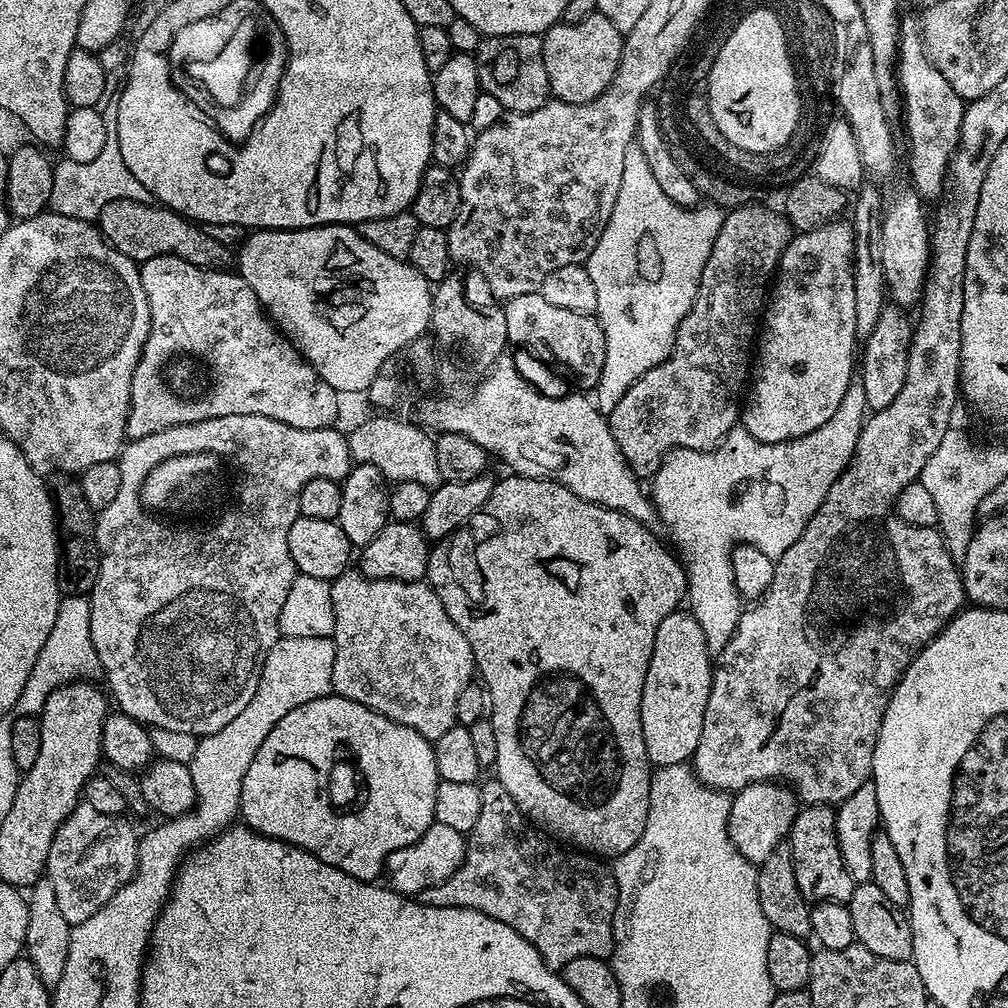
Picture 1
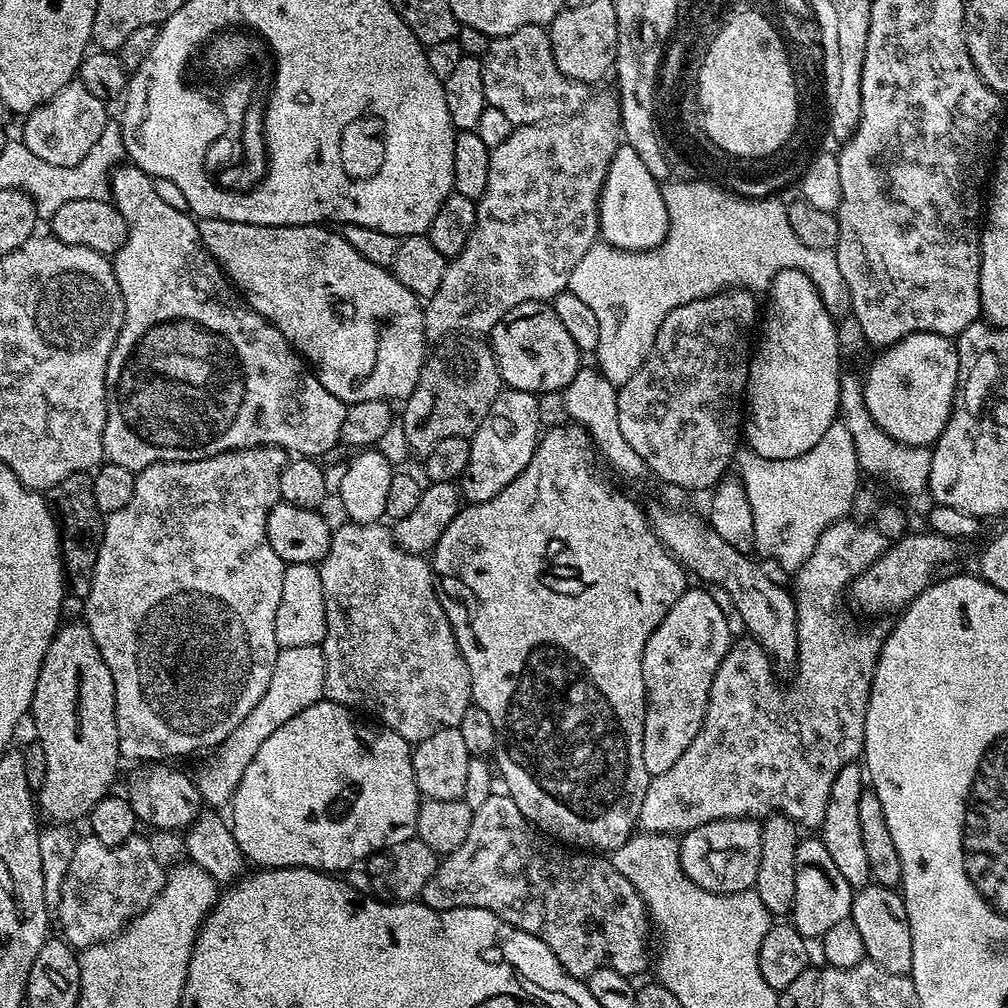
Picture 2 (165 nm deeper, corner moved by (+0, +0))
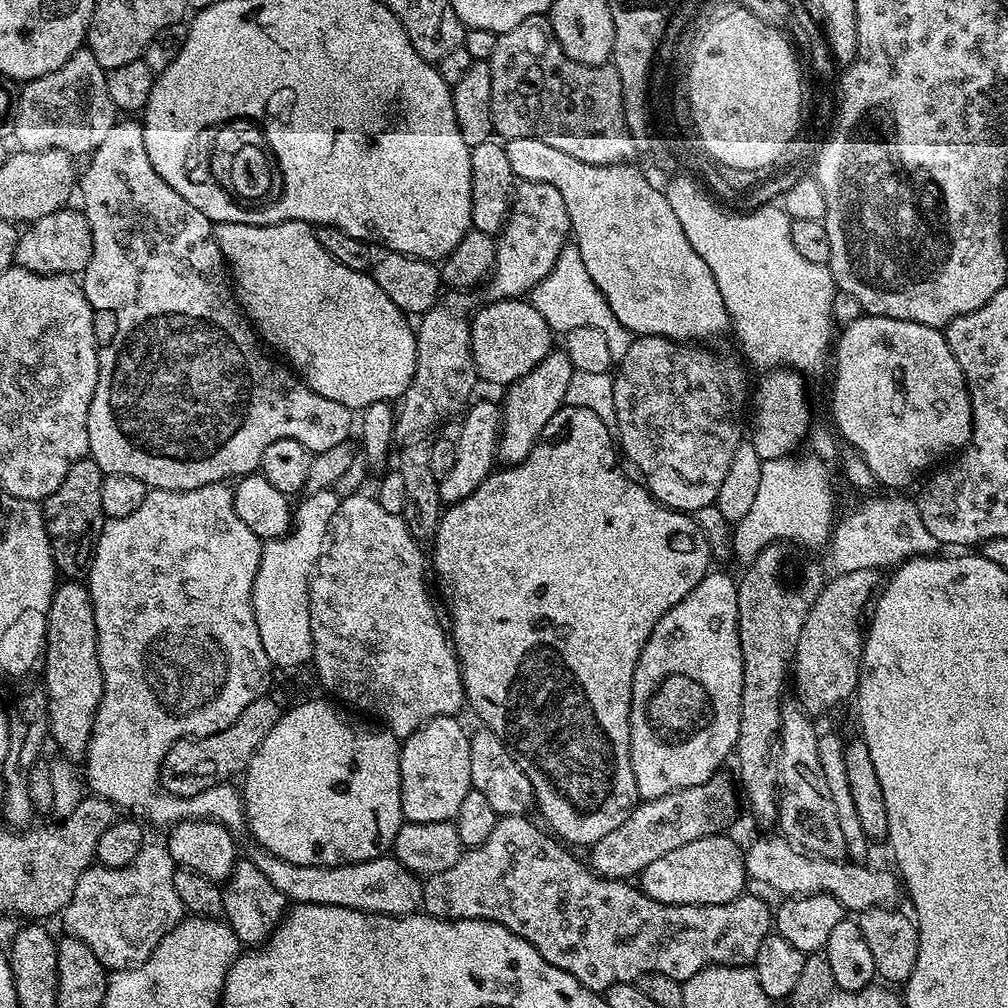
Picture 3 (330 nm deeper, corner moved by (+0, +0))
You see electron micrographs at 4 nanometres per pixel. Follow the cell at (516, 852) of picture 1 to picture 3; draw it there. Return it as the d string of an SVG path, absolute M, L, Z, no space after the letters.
M499 817L486 842L464 851L450 870L427 877L423 881L423 911L439 920L489 920L506 926L530 942L546 962L578 978L583 988L601 994L615 984L639 981L648 972L661 972L683 982L710 964L751 965L758 946L773 931L773 909L756 896L745 894L721 904L663 904L640 891L635 883L598 875L585 861L583 864L574 853L567 852L572 850L555 835L528 819L532 818Z

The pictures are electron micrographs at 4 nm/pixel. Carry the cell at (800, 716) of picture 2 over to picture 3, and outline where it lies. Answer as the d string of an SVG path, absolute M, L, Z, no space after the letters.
M713 778L705 784L667 792L662 798L637 803L618 830L610 830L606 838L591 845L592 871L611 880L636 878L646 866L650 866L650 862L654 862L654 858L662 858L662 854L670 854L670 850L678 850L678 846L686 846L686 842L723 833L724 823L736 812L738 792L734 784L732 789L730 781L720 779Z

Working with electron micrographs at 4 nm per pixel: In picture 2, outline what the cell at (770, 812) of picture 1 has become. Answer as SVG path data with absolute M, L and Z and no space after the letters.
M752 818L715 820L692 828L679 837L680 865L707 892L746 892L755 889L758 862L762 862L762 830Z

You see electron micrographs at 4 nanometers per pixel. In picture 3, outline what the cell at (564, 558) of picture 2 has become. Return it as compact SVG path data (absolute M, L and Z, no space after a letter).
M582 406L562 407L554 414L554 418L550 418L550 422L546 422L546 426L542 430L542 434L538 438L538 442L534 446L534 450L530 450L530 454L520 464L501 467L499 470L493 471L491 476L487 476L485 480L478 486L478 490L474 490L474 494L470 494L466 498L462 498L462 502L457 504L449 504L443 509L439 524L434 533L434 541L436 540L436 549L430 552L430 560L436 563L436 576L440 579L440 592L444 595L444 600L448 603L448 612L452 615L452 628L450 624L450 643L456 653L456 658L460 662L460 676L464 680L464 695L469 705L476 707L476 712L481 716L483 727L494 730L494 734L498 734L498 738L504 740L504 745L511 750L513 756L522 766L522 770L526 774L526 778L530 778L532 789L536 795L535 807L540 808L540 812L544 815L543 823L561 841L572 844L585 844L591 846L599 842L602 838L606 838L606 834L610 834L610 830L618 830L618 826L622 826L622 822L626 822L626 818L631 814L632 809L638 803L636 795L636 783L634 782L634 766L630 762L630 706L632 705L632 683L634 682L634 670L638 666L638 658L642 654L642 650L646 646L646 642L650 638L650 634L654 630L654 626L658 626L658 622L670 609L678 606L678 602L682 602L682 598L686 598L686 594L690 594L690 590L694 590L694 586L698 586L698 582L702 582L702 578L707 576L710 571L710 565L713 563L711 547L708 544L707 536L703 530L696 524L695 519L689 513L676 512L672 508L667 508L665 504L655 500L643 483L631 480L628 476L620 473L620 468L616 465L616 452L618 456L618 448L614 443L614 432L602 422L602 418L590 409L584 409Z

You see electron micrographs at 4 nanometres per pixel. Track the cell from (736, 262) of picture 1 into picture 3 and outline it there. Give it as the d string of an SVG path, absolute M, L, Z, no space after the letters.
M636 336L630 350L619 360L620 373L615 373L613 382L617 411L614 432L623 455L625 452L629 462L644 475L643 483L655 500L676 512L689 514L715 505L734 450L742 442L744 424L740 419L744 416L744 399L750 396L745 365L739 359L731 360L704 348L707 347L667 340L665 336Z

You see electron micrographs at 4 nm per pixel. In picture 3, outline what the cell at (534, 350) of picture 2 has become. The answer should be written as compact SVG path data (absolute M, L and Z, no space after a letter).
M527 299L493 300L471 317L472 366L481 381L507 386L530 374L546 354L554 350L549 317L539 312Z

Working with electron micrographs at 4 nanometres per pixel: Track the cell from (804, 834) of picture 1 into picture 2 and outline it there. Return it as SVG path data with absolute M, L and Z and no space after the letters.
M819 838L801 839L798 850L796 851L796 873L794 874L794 902L790 913L790 923L806 938L823 938L826 930L834 926L837 922L849 919L852 914L852 897L854 890L846 878L842 878L842 873L838 871L838 865L830 859L830 853Z

